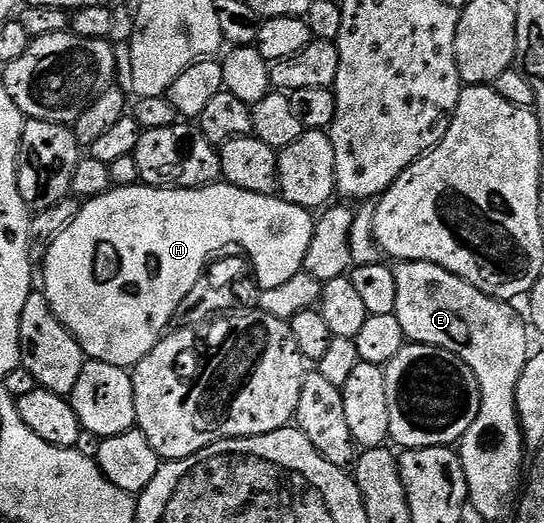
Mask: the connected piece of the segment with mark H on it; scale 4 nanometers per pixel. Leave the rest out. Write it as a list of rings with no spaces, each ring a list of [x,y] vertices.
[[[142,183],[120,189],[111,187],[98,197],[84,200],[77,219],[73,219],[73,223],[69,223],[69,227],[65,227],[65,231],[61,231],[61,235],[54,237],[46,246],[47,254],[43,257],[41,292],[53,307],[57,319],[61,319],[64,327],[77,339],[77,343],[83,349],[84,358],[101,363],[113,363],[113,367],[130,370],[138,361],[145,359],[145,355],[149,355],[149,351],[153,351],[153,347],[159,342],[160,337],[168,332],[169,326],[174,322],[177,307],[181,307],[181,299],[185,299],[185,295],[189,295],[189,291],[193,291],[193,287],[203,276],[212,258],[230,250],[227,249],[230,245],[240,245],[244,249],[240,250],[250,260],[260,290],[285,287],[285,283],[289,283],[289,279],[293,279],[297,274],[303,272],[305,251],[309,251],[309,243],[313,243],[315,223],[316,218],[313,216],[312,210],[289,203],[283,200],[282,196],[257,195],[253,191],[241,191],[241,187],[233,187],[226,183],[203,185],[200,189],[156,187]]]

